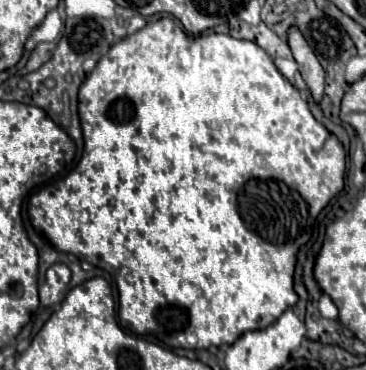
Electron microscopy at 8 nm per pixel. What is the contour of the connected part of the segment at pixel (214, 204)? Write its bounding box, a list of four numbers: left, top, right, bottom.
[29,18,345,350]

